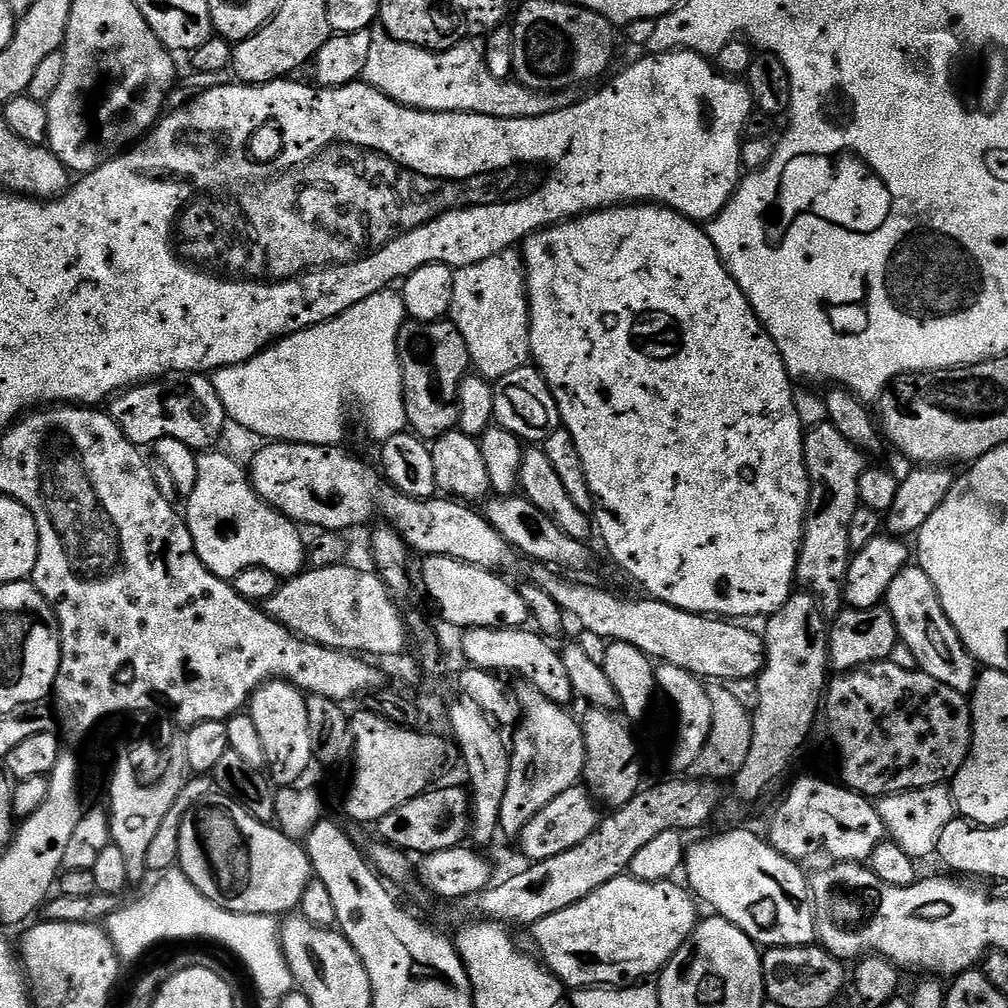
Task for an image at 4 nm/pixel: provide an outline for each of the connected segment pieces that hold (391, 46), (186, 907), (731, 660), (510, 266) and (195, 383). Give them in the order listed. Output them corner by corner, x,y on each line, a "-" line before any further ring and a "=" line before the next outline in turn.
376,26
371,29
370,54
366,54
366,66
362,77
363,83
376,88
382,94
390,97
394,103
407,108
416,108
420,112
469,112
482,114
490,118
506,118
507,120
529,120
557,112
559,108
569,108
574,103
571,91
561,90
555,94
551,92
536,92
525,84
509,78
499,80
490,74
484,61
484,53
467,42
461,42
447,48
444,52
431,52
429,48
415,48
409,44
398,42
389,32
=
179,867
171,868
157,880
160,881
141,900
125,908
124,905
117,907
108,915
106,931
121,961
136,960
163,940
217,940
248,967
262,999
278,1002
293,992
292,971
280,944
281,925
277,917
238,914
210,902
210,898
198,891
=
536,566
531,579
569,617
581,625
583,631
598,634
598,638
609,642
626,642
638,646
656,662
673,664
690,674
708,682
729,680
756,680
764,669
764,637
759,631
743,628
743,623
728,618
705,616
698,612
687,612
670,606
661,600
623,600
604,588
592,584
571,584
555,571
=
499,252
477,264
453,271
454,298
450,319
466,338
468,359
475,375
495,382
529,363
528,278
521,253
=
176,374
171,378
161,378
146,384
138,384
124,389
111,401
110,415
112,420
126,434
131,444
137,446
155,446
162,438
178,438
178,442
186,442
186,446
197,450
212,450
217,447
220,435
224,432
224,424
229,423
224,413
222,398
218,398
218,390
214,390
211,379
204,374

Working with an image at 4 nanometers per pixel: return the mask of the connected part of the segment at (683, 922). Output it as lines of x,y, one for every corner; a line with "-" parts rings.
625,874
598,886
598,890
574,902
574,906
566,906
566,910
558,910
558,914
550,914
531,925
532,944
537,948
540,963
555,974
565,989
644,982
647,976
655,977
661,973
672,956
691,938
698,923
695,903
693,893
687,887
679,888
672,880
642,882

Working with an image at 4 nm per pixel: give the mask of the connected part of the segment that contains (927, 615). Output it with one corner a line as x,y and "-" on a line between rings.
918,566
902,569
898,578
890,582
886,606
894,618
899,643
906,645
914,654
917,669
930,674
930,678
938,678
938,682
954,690
971,693
978,679
978,665
966,650
958,630
954,630
950,618
946,618
946,610
942,610
938,590
934,590
930,574

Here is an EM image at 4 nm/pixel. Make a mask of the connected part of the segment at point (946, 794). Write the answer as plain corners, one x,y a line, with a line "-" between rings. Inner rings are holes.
935,784
929,788
915,788
893,796
881,796
875,801
875,806
884,823
885,833
894,843
902,846
906,854
914,858
935,857
938,838
942,838
942,830
946,830
946,826
950,826
950,822
958,816
952,793
944,784

